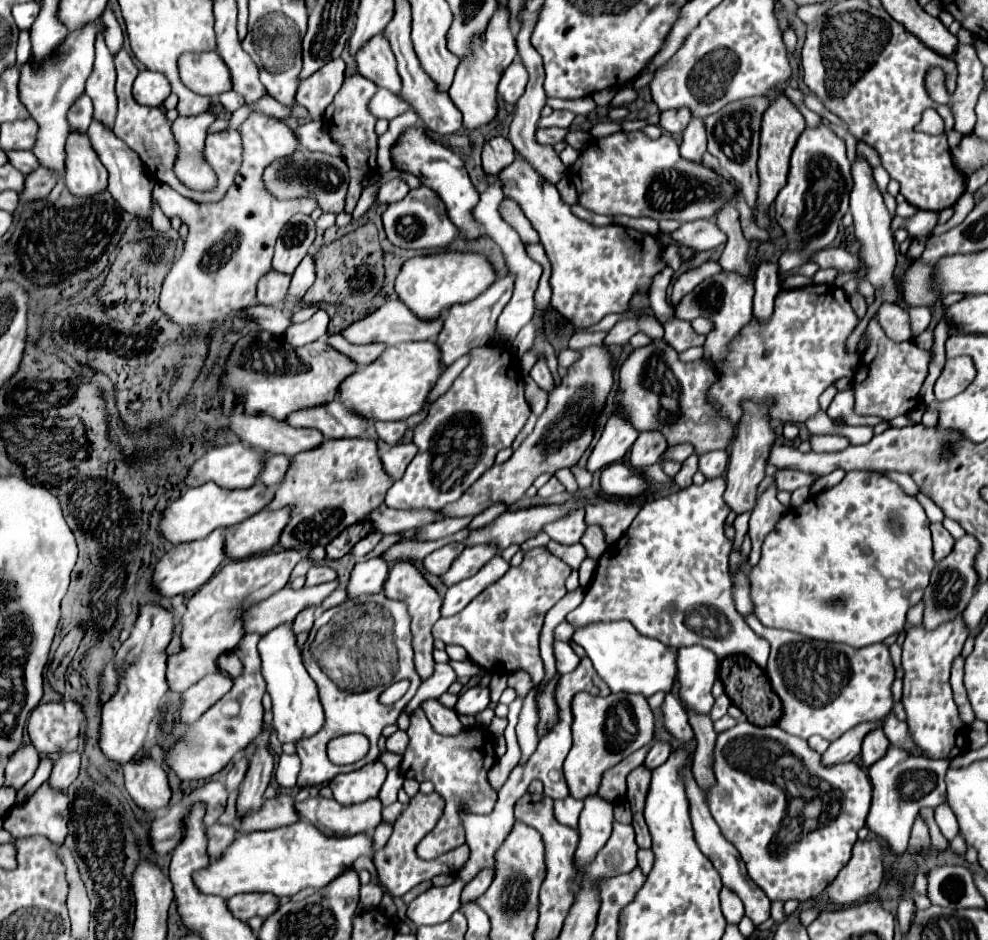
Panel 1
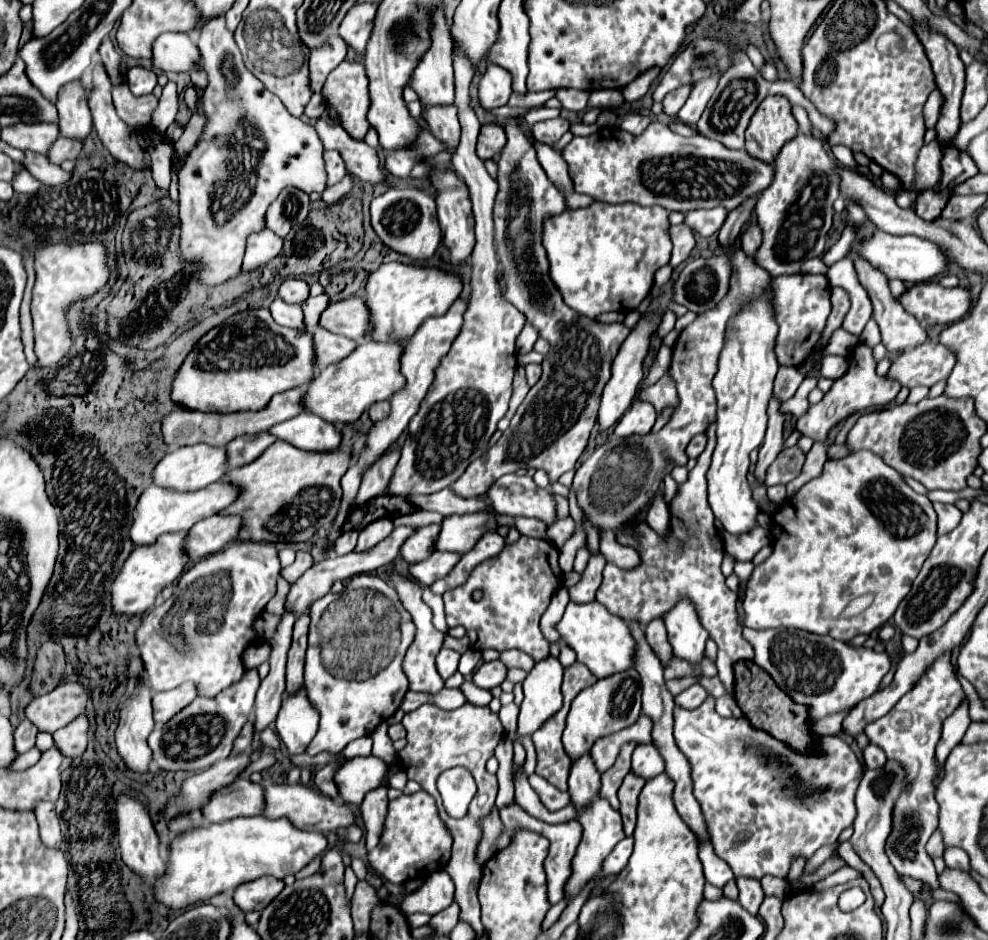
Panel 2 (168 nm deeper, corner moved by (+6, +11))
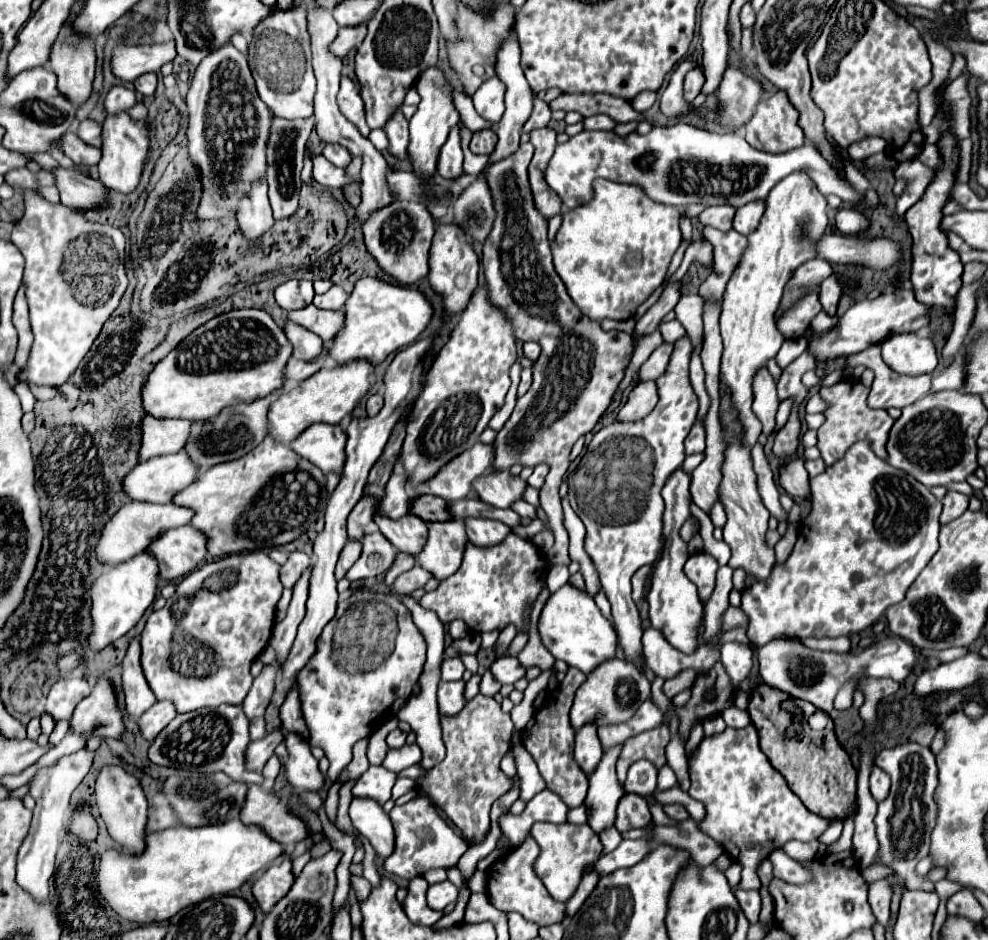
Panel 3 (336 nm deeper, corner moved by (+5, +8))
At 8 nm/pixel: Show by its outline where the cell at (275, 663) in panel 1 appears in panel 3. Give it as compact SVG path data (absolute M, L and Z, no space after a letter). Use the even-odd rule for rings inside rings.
M286 734L288 746L288 762L284 766L286 778L294 788L302 788L308 792L318 792L324 786L324 774L318 770L318 760L312 756L310 746L298 734Z

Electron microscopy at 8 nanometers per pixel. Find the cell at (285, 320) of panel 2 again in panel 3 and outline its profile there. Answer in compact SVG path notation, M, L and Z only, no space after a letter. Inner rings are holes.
M286 322L286 336L292 344L292 358L298 360L316 360L316 356L320 356L322 352L322 340L320 336L308 332L306 328L294 324L294 322Z

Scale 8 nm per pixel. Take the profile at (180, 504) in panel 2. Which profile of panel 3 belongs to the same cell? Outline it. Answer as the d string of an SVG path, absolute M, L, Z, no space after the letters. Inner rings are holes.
M128 502L116 512L102 528L98 544L96 544L96 558L104 566L116 566L132 556L138 556L148 548L150 542L154 542L162 532L170 528L178 528L188 524L192 518L190 508L182 508L176 504L148 504L148 502Z

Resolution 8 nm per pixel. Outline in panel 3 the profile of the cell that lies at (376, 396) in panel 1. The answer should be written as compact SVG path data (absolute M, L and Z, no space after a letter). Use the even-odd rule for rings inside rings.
M356 360L348 362L344 366L334 366L330 370L318 370L310 378L302 380L294 390L284 392L276 402L270 404L268 408L268 436L282 442L290 444L294 436L300 436L308 424L316 422L326 422L326 424L338 424L344 416L350 416L352 410L356 408L358 400L368 392L370 388L370 372L374 366L366 360Z

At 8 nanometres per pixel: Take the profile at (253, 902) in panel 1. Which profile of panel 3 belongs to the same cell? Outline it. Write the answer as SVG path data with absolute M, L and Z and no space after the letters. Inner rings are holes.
M282 860L278 864L272 864L260 878L254 880L252 892L258 906L268 914L274 908L274 904L286 896L292 884L294 884L292 860Z

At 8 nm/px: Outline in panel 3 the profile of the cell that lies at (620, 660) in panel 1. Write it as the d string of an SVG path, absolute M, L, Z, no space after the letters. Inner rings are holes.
M564 584L546 600L542 614L538 618L538 632L542 644L556 660L564 660L568 666L582 670L584 674L592 672L606 658L616 656L616 632L610 622L602 616L594 598L572 584Z

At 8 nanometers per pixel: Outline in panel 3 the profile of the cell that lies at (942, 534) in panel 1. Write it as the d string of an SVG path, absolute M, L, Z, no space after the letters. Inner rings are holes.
M948 490L946 496L942 498L944 510L942 510L942 516L940 516L940 524L946 524L946 522L958 518L960 514L964 514L964 510L968 508L968 500L970 500L970 496Z

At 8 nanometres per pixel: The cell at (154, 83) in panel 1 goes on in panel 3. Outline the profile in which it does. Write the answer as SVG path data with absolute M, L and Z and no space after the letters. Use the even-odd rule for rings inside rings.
M144 74L144 76L138 76L138 80L134 82L136 86L136 92L144 94L144 96L152 96L154 90L156 90L156 74Z

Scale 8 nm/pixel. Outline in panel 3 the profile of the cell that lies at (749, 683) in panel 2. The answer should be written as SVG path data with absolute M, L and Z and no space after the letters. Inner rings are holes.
M760 684L752 692L748 714L750 714L752 724L758 730L762 752L768 756L770 764L786 778L790 790L810 808L810 812L814 812L826 820L846 820L846 818L854 816L856 808L858 808L858 804L856 804L858 770L852 766L850 756L844 752L844 748L838 744L838 740L834 736L832 718L826 714L826 728L816 732L808 726L808 718L818 708L808 702L794 700L794 704L802 710L804 724L802 724L800 736L796 740L790 740L786 736L786 726L790 726L792 722L800 722L800 720L780 708L780 704L786 698L788 696L784 692L772 688L772 686L766 686L766 684Z

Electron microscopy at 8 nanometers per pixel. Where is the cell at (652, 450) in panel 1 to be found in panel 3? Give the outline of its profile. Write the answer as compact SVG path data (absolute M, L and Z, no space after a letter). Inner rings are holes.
M654 380L638 382L628 394L628 402L620 408L618 420L642 420L658 402L658 388Z

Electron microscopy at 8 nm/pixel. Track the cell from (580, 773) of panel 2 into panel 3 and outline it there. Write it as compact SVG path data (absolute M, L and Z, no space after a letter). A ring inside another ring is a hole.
M584 724L584 728L580 728L576 732L574 756L586 774L590 774L596 768L596 764L600 762L600 756L602 756L602 744L598 738L596 724Z

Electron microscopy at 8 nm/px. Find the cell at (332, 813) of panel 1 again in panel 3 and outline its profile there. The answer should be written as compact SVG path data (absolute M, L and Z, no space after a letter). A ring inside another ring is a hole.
M252 784L248 788L246 804L240 812L242 824L260 826L260 830L268 832L272 840L290 846L308 836L306 824L288 812L288 808L270 792L264 792L260 786Z

